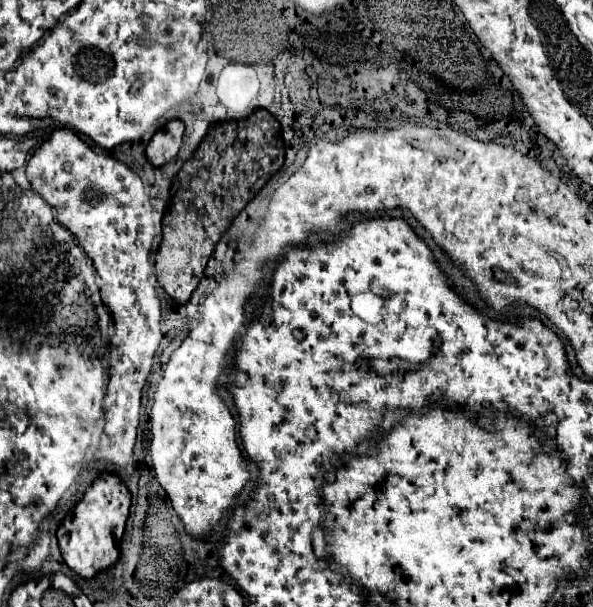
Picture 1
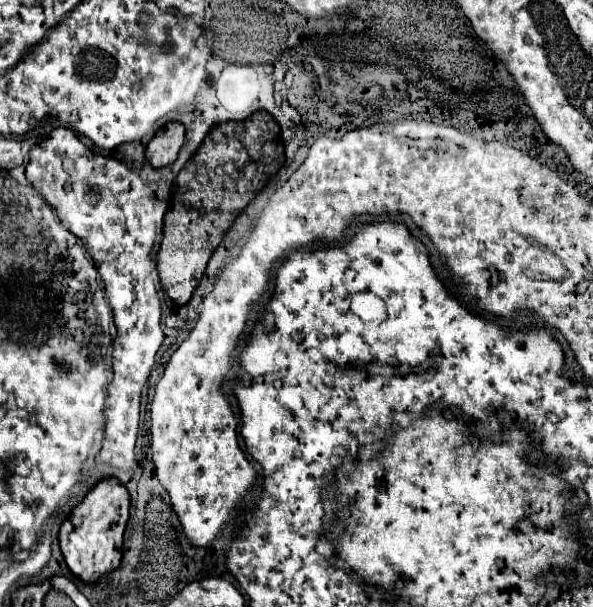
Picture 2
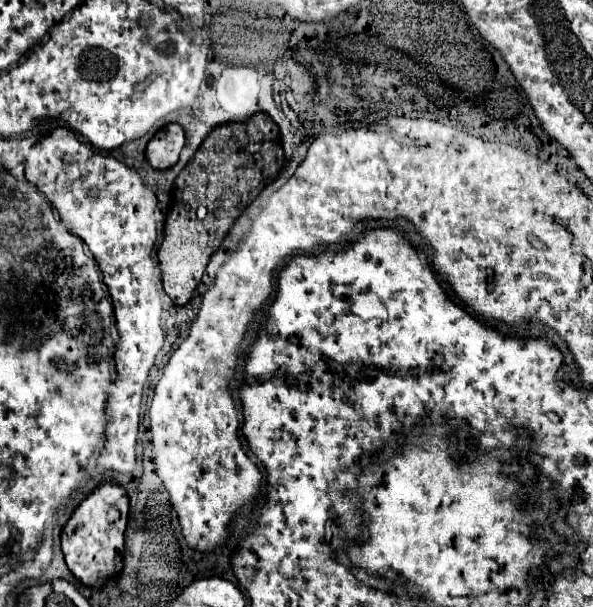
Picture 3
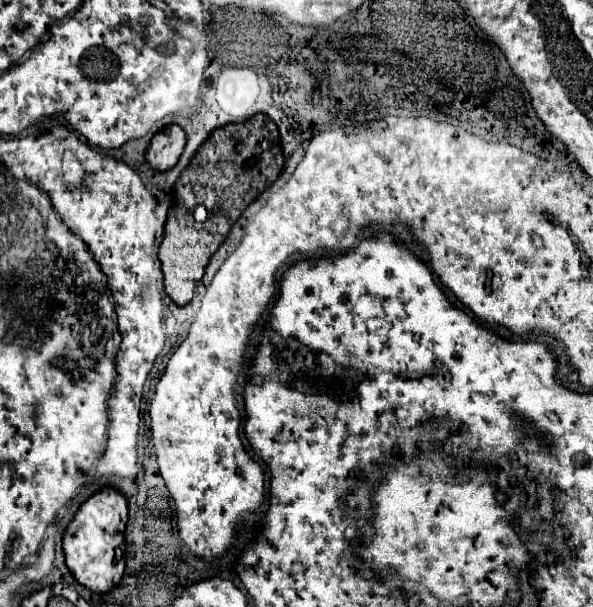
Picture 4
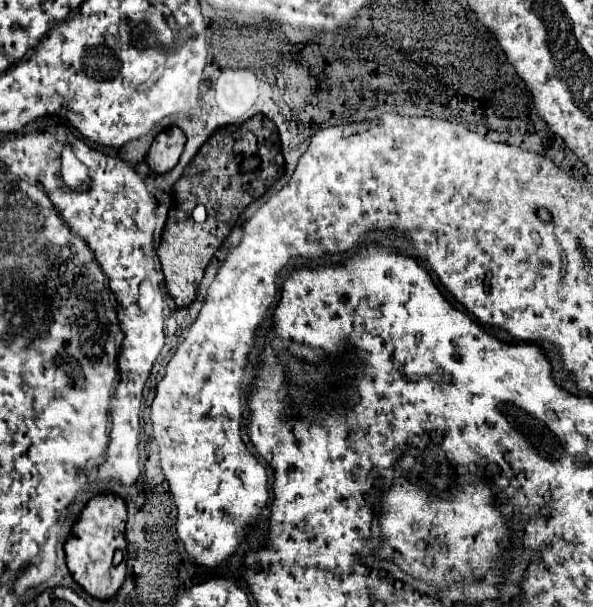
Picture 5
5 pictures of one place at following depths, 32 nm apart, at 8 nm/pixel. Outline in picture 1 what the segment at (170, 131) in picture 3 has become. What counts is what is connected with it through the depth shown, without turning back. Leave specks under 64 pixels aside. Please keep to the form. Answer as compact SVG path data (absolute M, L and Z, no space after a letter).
M170 120L154 134L154 138L146 148L146 156L152 162L152 166L158 168L176 158L182 144L182 134L184 134L184 122L180 120Z

